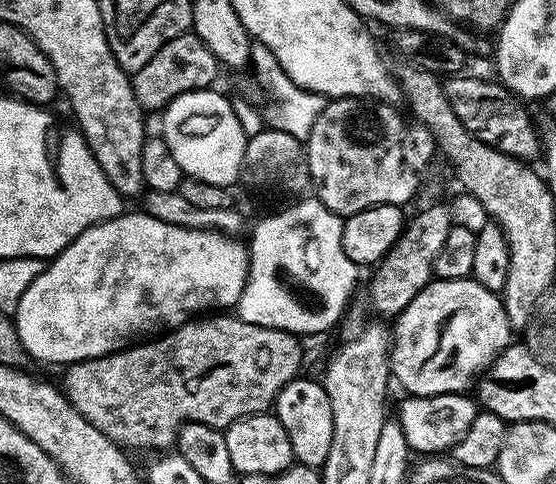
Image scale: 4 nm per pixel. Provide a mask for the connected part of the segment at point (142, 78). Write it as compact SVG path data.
M188 31L177 35L177 39L169 39L169 43L165 43L161 51L157 51L157 55L145 63L145 67L130 74L130 79L133 95L137 95L137 103L145 111L162 111L170 101L177 99L177 95L212 88L219 72L221 66L213 51L209 51L209 47L193 31Z

